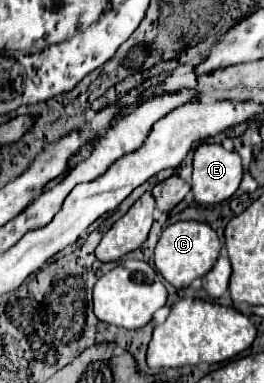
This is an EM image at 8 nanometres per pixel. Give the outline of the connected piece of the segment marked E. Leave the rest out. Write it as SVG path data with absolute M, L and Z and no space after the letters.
M200 144L194 150L194 172L192 172L192 194L198 204L218 204L228 200L242 180L242 162L236 152L224 150L222 144Z

